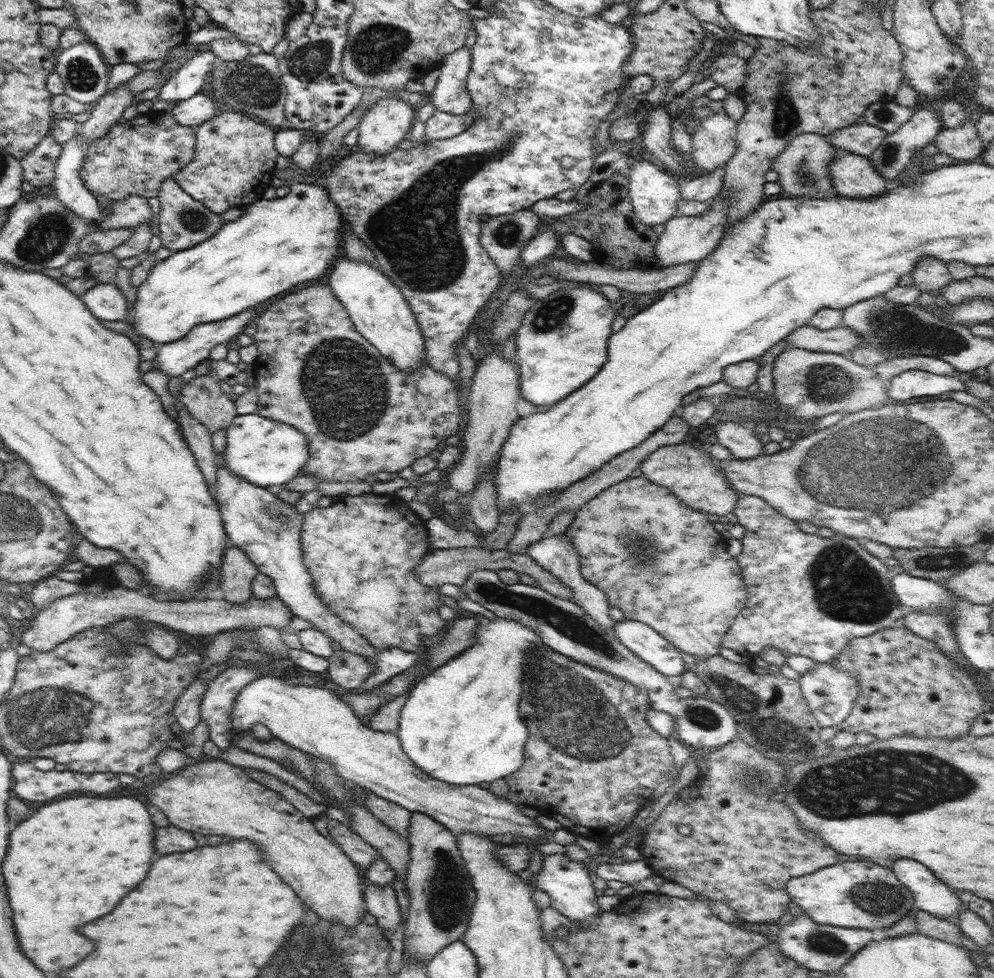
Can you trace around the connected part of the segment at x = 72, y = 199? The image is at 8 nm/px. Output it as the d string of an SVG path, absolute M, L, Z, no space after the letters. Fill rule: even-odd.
M75 135L68 143L63 144L60 156L56 159L53 187L57 197L80 215L88 224L98 226L104 220L104 214L96 196L92 194L81 178L81 169L87 145Z

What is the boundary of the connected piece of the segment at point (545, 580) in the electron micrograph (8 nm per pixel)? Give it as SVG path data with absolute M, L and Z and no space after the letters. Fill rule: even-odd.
M460 547L455 549L430 549L422 563L414 567L414 574L418 574L420 583L429 588L438 589L444 584L453 584L460 588L466 583L467 576L475 569L490 569L499 571L500 569L512 569L517 573L528 574L536 579L536 582L545 592L553 596L573 601L573 592L566 584L563 584L558 577L548 572L544 567L540 566L528 553L526 554L510 554L507 549L501 550L484 550L480 547Z

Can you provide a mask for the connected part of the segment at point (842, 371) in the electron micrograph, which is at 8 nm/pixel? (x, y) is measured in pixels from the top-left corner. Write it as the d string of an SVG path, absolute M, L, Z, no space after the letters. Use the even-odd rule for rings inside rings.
M787 348L775 358L773 367L774 396L780 402L780 406L800 420L819 419L827 414L840 412L844 415L860 410L878 408L891 402L889 399L888 382L876 375L874 368L858 364L850 356L844 356L834 352L812 352L803 348Z

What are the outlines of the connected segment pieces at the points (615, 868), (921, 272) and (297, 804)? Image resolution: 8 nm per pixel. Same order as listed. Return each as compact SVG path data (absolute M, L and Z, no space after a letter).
M644 860L624 862L624 864L598 864L596 872L600 878L609 881L611 884L633 887L654 873L650 869L650 865Z
M922 256L911 274L920 292L939 294L952 281L948 267L938 258Z
M246 768L246 773L254 781L278 792L306 817L313 819L317 815L325 814L328 808L328 804L316 803L309 796L270 773L267 774L254 768Z

